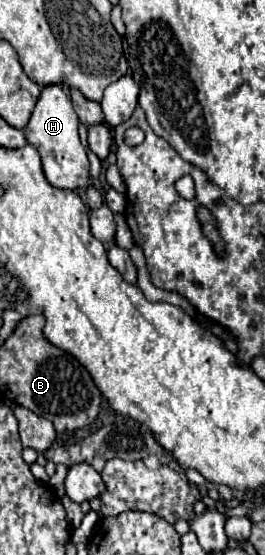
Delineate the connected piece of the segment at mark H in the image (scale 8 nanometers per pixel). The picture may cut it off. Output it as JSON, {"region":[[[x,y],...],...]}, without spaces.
{"region":[[[46,85],[40,93],[40,99],[32,111],[32,117],[24,129],[26,141],[38,149],[42,157],[44,175],[50,185],[58,189],[84,189],[90,181],[90,161],[86,147],[78,137],[78,115],[72,107],[70,97],[60,85]]]}

